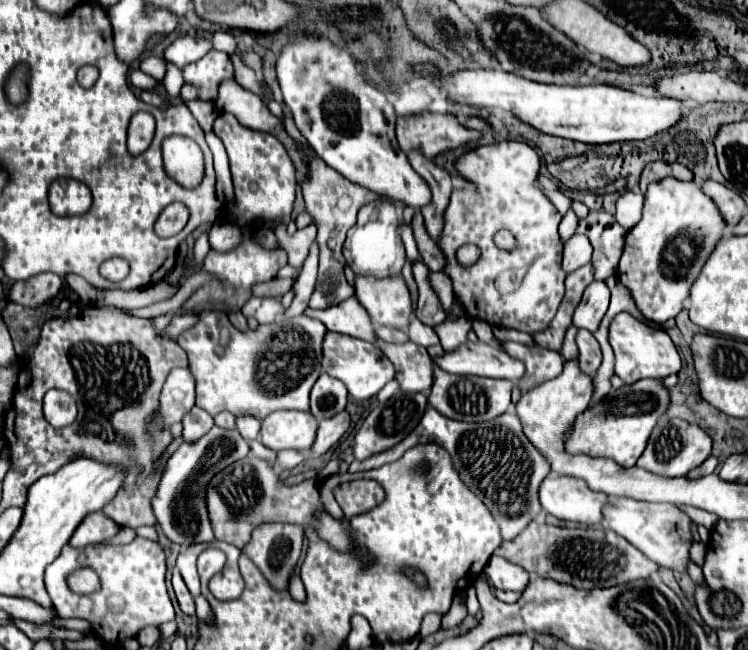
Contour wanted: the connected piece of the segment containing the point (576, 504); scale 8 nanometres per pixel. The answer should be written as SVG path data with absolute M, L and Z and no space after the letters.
M549 475L539 487L539 501L547 513L563 521L599 523L601 509L609 497L587 489L585 481L581 479Z

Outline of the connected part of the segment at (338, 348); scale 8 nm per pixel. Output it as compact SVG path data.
M331 331L323 339L323 371L343 381L349 395L359 401L365 401L377 395L383 389L383 385L395 377L395 369L391 361L377 347L373 347L367 341L361 341L349 335L341 335L341 333L331 333Z

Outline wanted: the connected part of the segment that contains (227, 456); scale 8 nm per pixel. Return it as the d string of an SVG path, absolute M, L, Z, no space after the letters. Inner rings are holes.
M213 427L195 443L181 443L181 447L167 461L157 493L151 499L157 523L161 525L169 541L189 547L193 543L211 543L215 539L207 513L207 497L205 497L207 487L219 471L223 471L237 459L245 459L249 451L251 451L249 443L239 435L237 429L221 429L221 427Z

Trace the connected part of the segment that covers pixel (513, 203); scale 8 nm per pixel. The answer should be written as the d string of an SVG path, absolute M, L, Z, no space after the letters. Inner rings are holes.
M519 141L485 145L473 153L463 155L457 161L457 169L475 187L473 189L453 189L449 207L445 211L443 235L437 245L443 249L443 253L447 257L445 273L453 281L453 291L455 291L457 299L461 301L461 305L465 307L465 311L467 311L465 315L471 319L481 319L491 325L517 329L517 331L525 331L525 333L543 331L551 323L551 319L563 299L565 273L559 267L563 243L559 239L557 227L559 227L561 215L557 213L553 203L533 185L535 179L531 179L535 175L535 171L539 173L537 151L531 149L527 143L519 143ZM499 229L509 229L515 235L517 245L511 251L499 249L493 243L493 231L499 231ZM467 243L473 243L481 249L481 255L473 267L463 267L457 261L457 249Z

